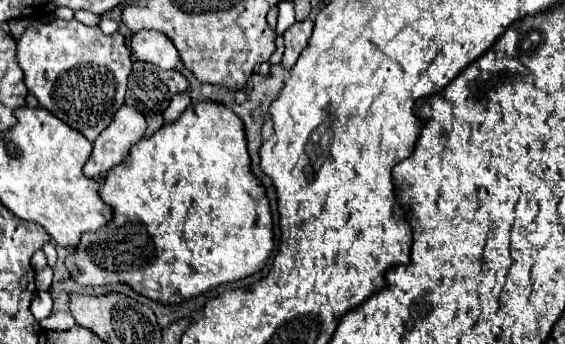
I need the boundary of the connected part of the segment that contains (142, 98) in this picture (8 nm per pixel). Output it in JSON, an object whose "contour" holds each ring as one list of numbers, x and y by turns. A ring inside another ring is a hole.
{"contour":[[135,61,125,103,139,109,143,115,163,113,169,107,171,97,185,91,187,87,189,83,179,71,165,71,157,65]]}

